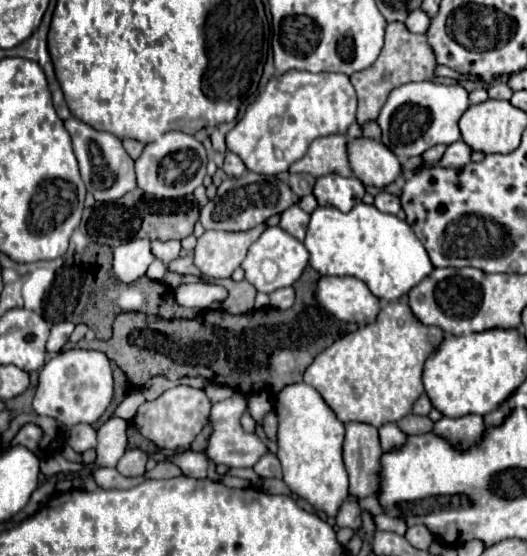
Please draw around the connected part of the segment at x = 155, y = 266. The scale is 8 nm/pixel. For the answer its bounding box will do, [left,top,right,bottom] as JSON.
[146,261,166,281]

